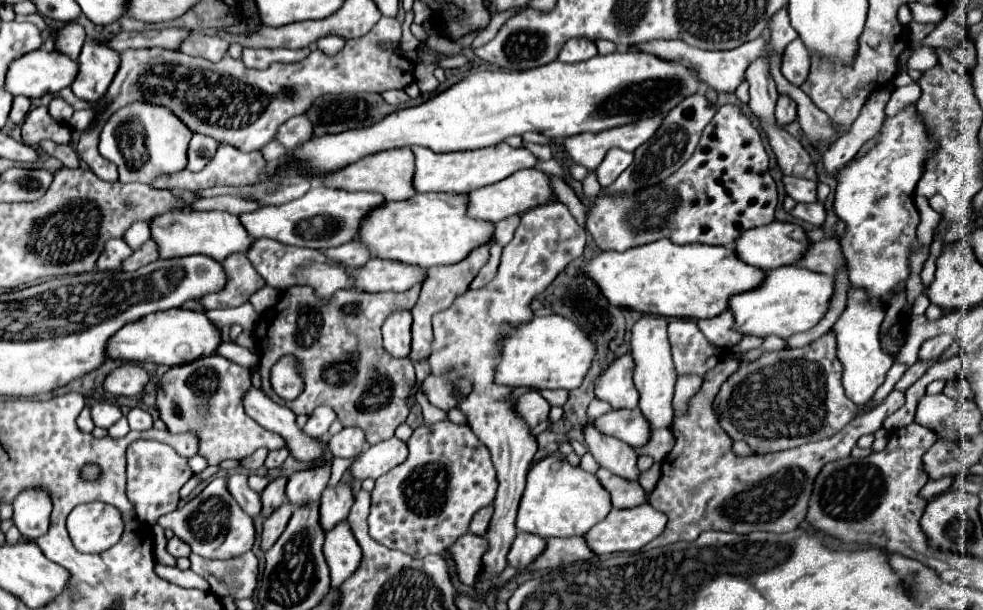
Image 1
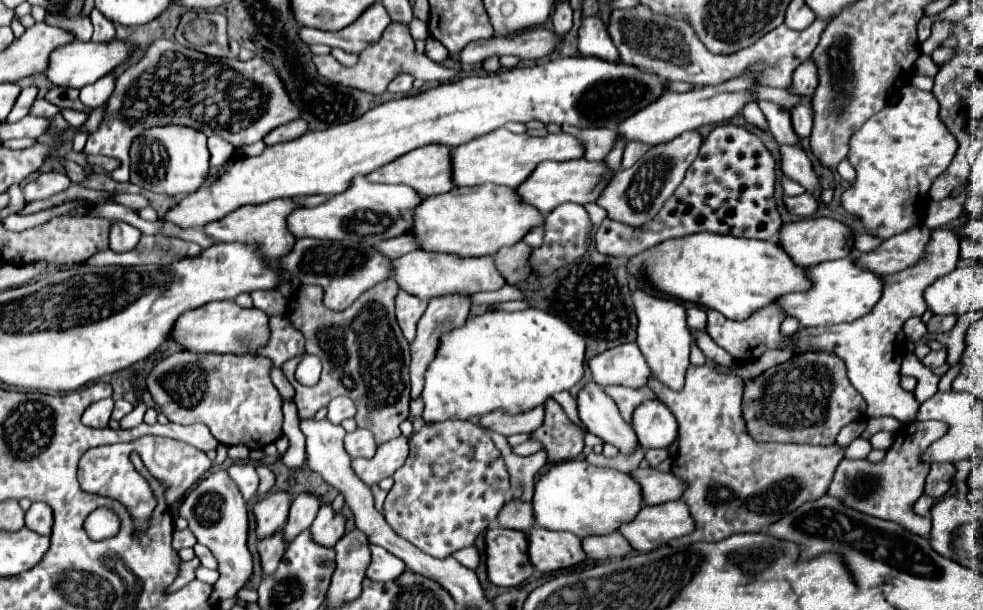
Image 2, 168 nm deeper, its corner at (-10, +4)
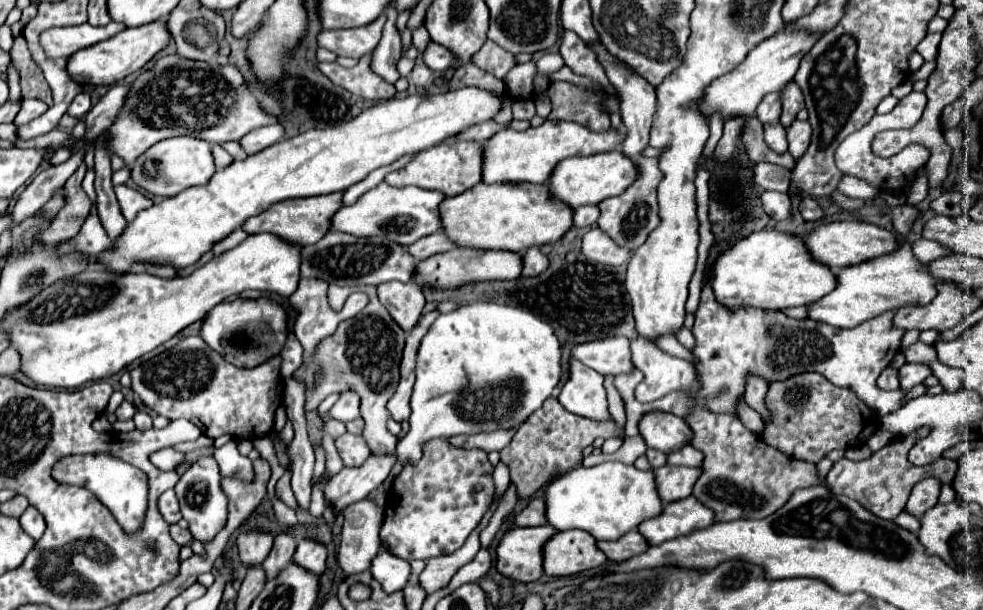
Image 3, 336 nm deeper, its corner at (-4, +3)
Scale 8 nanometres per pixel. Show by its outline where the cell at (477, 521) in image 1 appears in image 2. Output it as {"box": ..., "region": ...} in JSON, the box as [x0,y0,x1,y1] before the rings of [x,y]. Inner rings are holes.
{"box":[496,499,534,531],"region":[[[512,499],[508,501],[496,523],[500,527],[508,527],[508,529],[518,529],[518,531],[526,531],[526,529],[532,529],[534,527],[534,515],[532,515],[532,503],[524,503],[524,501],[518,501],[518,499]]]}

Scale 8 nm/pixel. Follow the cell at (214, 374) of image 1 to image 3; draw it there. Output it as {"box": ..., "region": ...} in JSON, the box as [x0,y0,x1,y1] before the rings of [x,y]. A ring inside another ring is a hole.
{"box":[130,336,284,440],"region":[[[200,336],[182,338],[172,350],[134,368],[130,376],[132,390],[148,408],[170,420],[186,418],[208,438],[230,434],[234,440],[256,440],[268,436],[274,426],[274,412],[282,404],[284,390],[280,356],[254,368],[236,368],[208,348]]]}

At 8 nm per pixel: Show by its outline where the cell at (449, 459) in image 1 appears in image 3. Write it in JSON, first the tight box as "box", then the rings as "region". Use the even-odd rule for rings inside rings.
{"box":[380,438,494,560],"region":[[[434,438],[422,448],[422,458],[414,466],[402,466],[402,474],[386,492],[380,538],[404,560],[452,554],[480,524],[494,494],[492,464],[484,450],[462,450],[450,446],[448,438]]]}

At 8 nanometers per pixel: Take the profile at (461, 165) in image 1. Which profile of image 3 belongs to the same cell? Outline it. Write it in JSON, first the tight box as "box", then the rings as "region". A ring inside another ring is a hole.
{"box":[482,120,624,184],"region":[[[546,120],[538,128],[528,128],[516,132],[512,128],[502,128],[482,146],[482,182],[530,182],[544,184],[554,168],[564,158],[570,156],[590,156],[598,152],[610,152],[620,146],[624,140],[622,130],[608,132],[590,132],[588,128],[574,122],[550,122]]]}

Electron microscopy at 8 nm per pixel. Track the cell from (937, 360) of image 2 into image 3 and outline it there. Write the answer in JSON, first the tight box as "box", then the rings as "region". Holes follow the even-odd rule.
{"box":[898,364,932,390],"region":[[[904,364],[898,372],[900,372],[900,388],[902,390],[910,390],[912,386],[924,382],[932,374],[930,366],[924,366],[924,364]]]}

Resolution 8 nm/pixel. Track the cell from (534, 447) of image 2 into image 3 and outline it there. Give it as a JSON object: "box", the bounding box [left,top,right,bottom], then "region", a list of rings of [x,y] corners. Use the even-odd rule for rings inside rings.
{"box":[492,462,511,504],"region":[[[499,462],[495,466],[495,470],[493,470],[492,477],[496,488],[496,494],[494,495],[494,500],[492,502],[493,504],[508,488],[511,481],[510,471],[504,470],[504,464],[502,462]]]}

